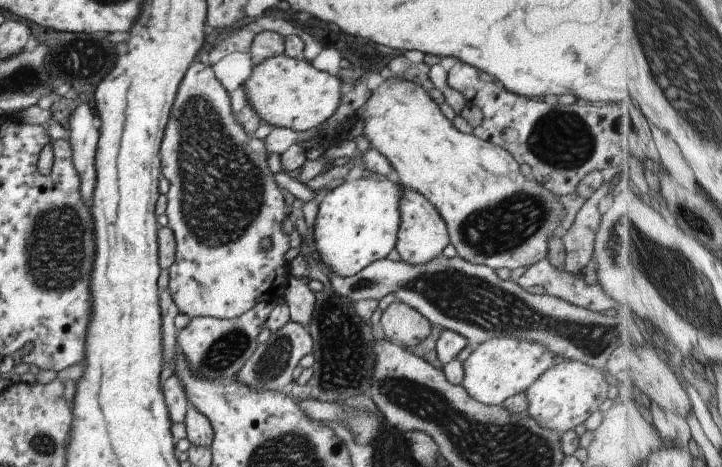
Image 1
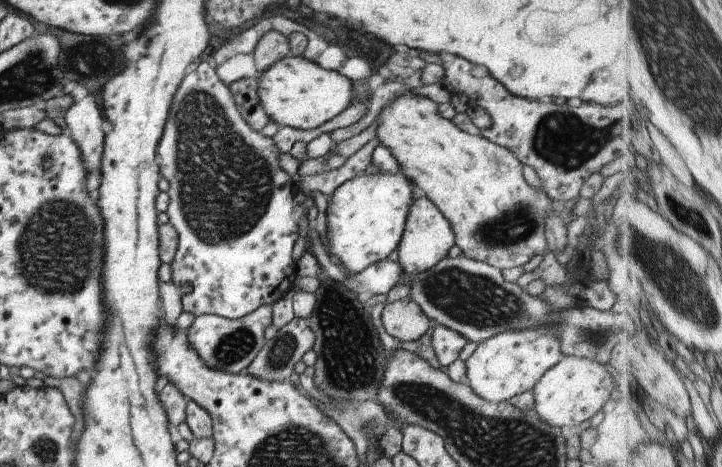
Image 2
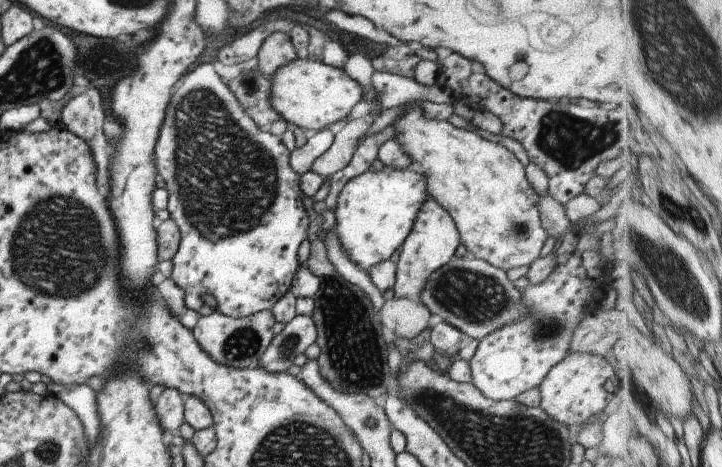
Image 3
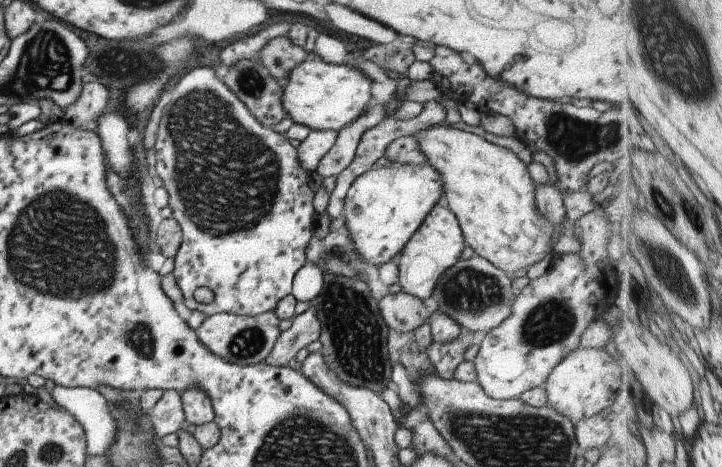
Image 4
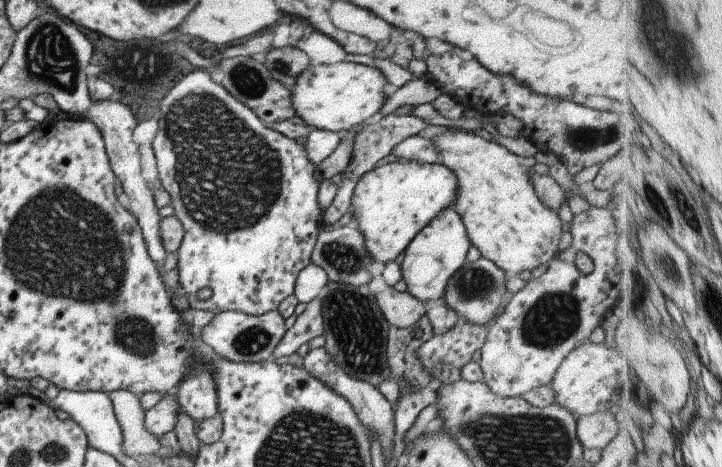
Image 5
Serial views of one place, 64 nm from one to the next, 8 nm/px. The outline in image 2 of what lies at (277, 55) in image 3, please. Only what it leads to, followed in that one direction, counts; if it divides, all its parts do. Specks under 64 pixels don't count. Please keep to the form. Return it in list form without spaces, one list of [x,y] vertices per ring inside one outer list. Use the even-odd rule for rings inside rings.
[[[277,31],[265,32],[253,48],[253,62],[256,72],[261,74],[265,68],[275,64],[277,60],[289,55],[287,37]]]

